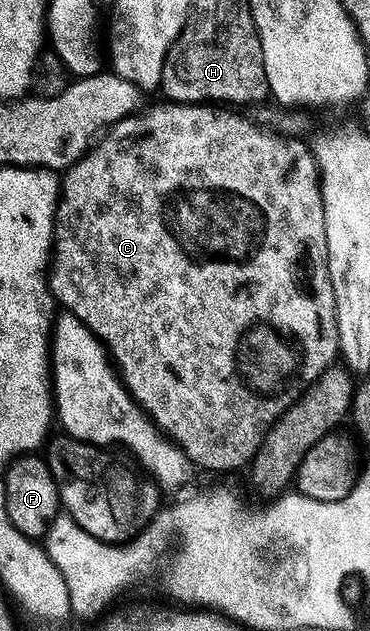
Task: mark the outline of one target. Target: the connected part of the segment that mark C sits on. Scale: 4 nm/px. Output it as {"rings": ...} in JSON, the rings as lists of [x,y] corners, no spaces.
{"rings":[[[162,101],[156,107],[144,106],[133,115],[126,115],[112,127],[106,128],[105,134],[82,155],[72,167],[66,168],[61,175],[61,190],[59,201],[55,208],[55,233],[53,236],[53,250],[49,256],[49,286],[51,296],[64,312],[76,315],[91,332],[103,342],[108,355],[111,356],[114,366],[119,372],[123,386],[131,394],[131,398],[139,404],[152,424],[172,444],[178,446],[190,457],[196,468],[204,467],[207,471],[235,471],[238,467],[246,468],[257,454],[268,430],[298,399],[304,391],[315,384],[322,373],[336,362],[339,355],[339,330],[335,324],[335,297],[333,285],[327,268],[327,242],[325,241],[325,213],[323,212],[323,198],[319,192],[319,167],[315,163],[312,148],[307,147],[299,139],[290,139],[290,134],[276,133],[274,130],[262,131],[255,123],[250,123],[243,115],[234,115],[234,110],[220,109],[215,105],[196,105],[194,103],[177,103]]]}

